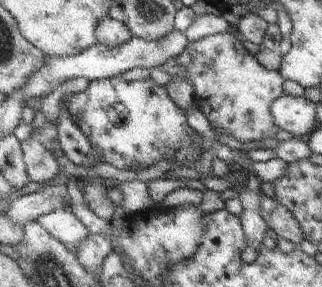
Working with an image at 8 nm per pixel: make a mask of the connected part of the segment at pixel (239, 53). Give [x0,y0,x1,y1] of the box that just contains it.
[185,30,286,143]

